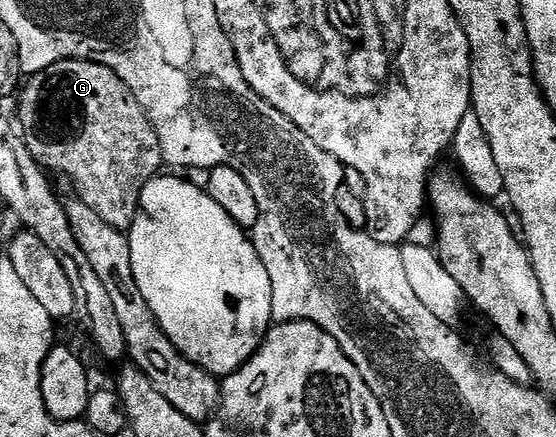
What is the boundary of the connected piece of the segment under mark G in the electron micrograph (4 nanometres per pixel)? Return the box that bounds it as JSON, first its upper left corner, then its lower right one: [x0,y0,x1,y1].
[17,61,164,231]

